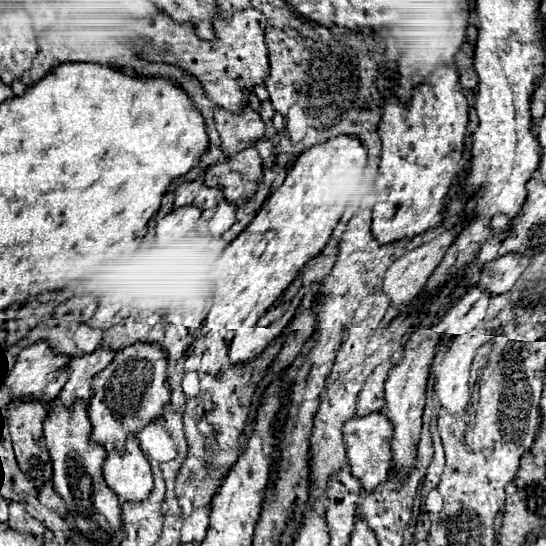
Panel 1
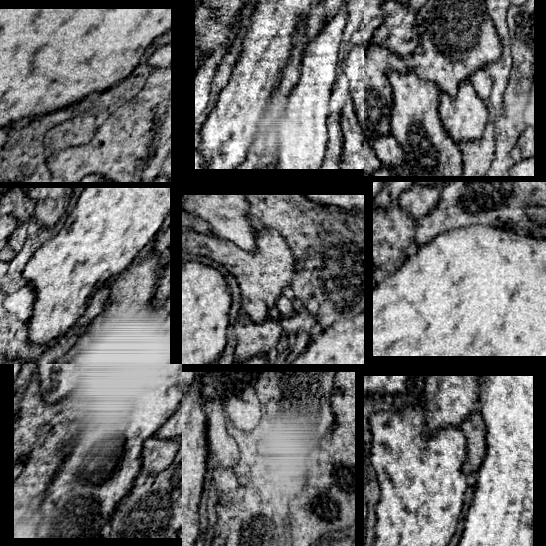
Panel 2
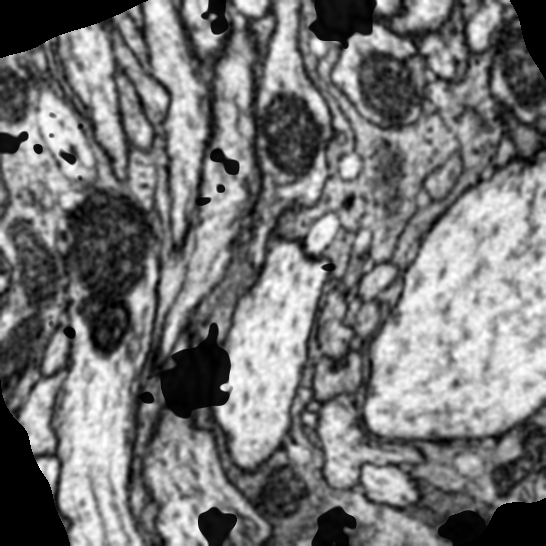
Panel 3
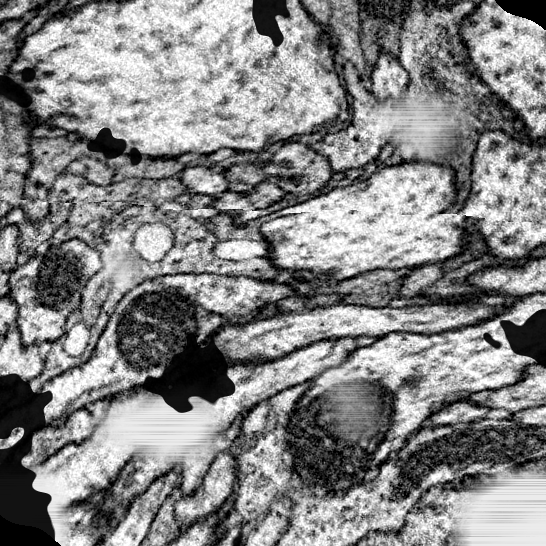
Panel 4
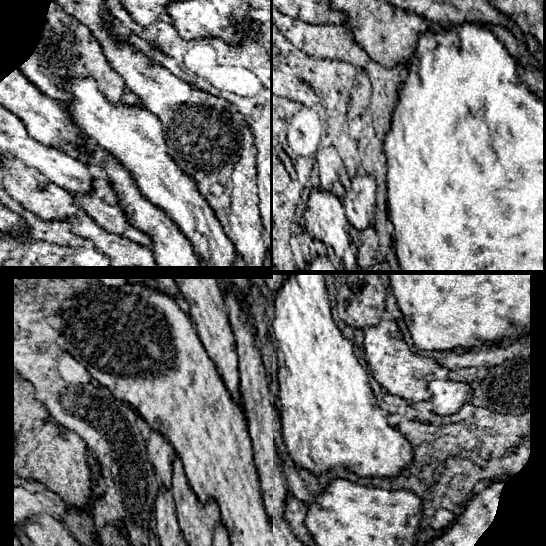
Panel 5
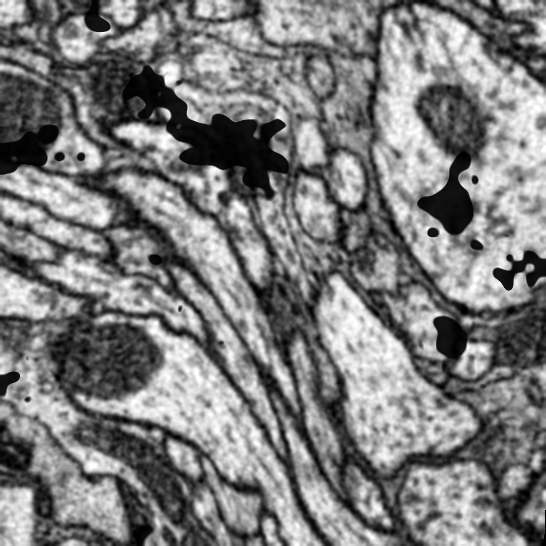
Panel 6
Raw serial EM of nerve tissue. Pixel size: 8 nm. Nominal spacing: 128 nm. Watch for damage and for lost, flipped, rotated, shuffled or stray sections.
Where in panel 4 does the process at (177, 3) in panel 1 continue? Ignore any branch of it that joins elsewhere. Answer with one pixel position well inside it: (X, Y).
(388, 79)

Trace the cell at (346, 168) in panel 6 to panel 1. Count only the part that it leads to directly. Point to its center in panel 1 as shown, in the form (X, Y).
(173, 228)

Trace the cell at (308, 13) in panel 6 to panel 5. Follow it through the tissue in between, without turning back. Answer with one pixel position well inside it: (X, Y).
(389, 35)

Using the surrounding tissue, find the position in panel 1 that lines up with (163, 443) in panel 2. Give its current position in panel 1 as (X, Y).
(499, 269)

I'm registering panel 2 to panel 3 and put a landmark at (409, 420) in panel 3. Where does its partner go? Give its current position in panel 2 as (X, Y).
(203, 279)

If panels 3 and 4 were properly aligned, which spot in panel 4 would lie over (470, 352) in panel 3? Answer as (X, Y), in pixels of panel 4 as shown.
(221, 65)

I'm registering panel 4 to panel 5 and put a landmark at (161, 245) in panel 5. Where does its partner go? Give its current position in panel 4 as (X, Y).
(257, 379)

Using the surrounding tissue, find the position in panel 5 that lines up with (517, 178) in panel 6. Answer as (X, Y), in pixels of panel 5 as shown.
(529, 233)

